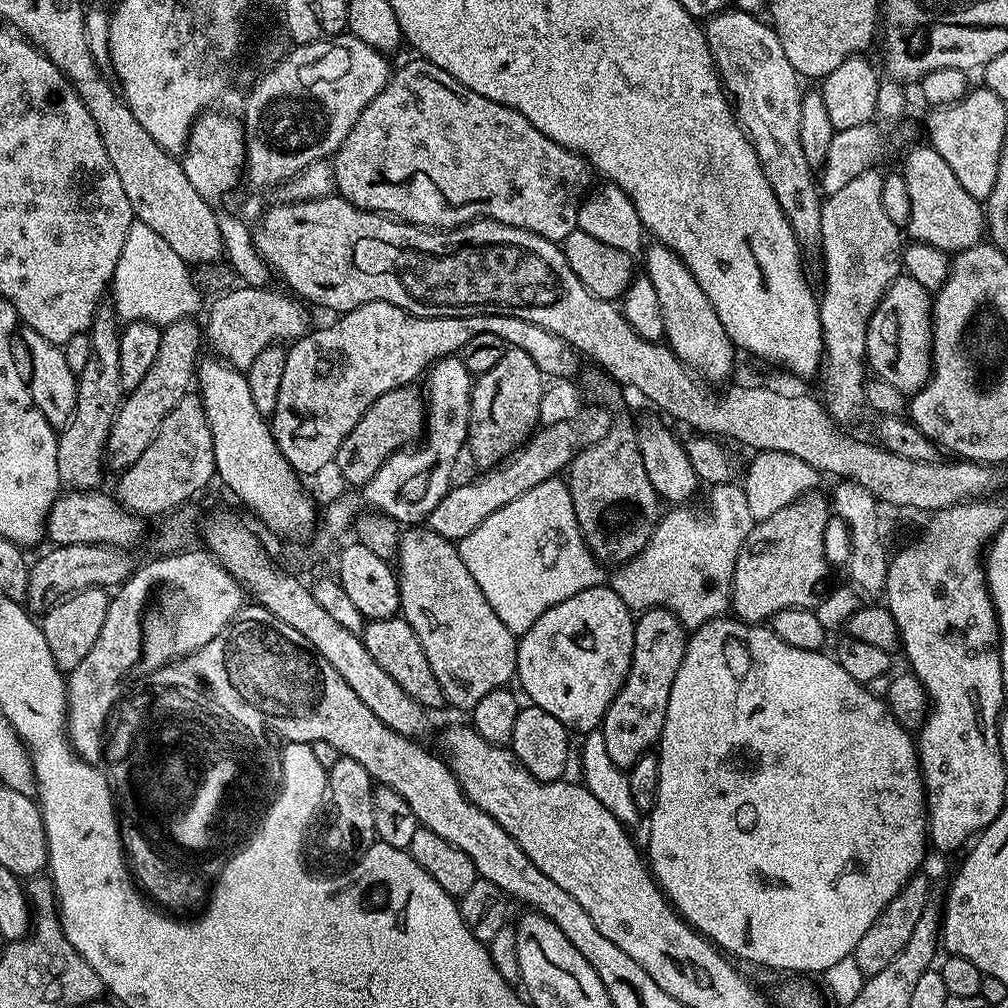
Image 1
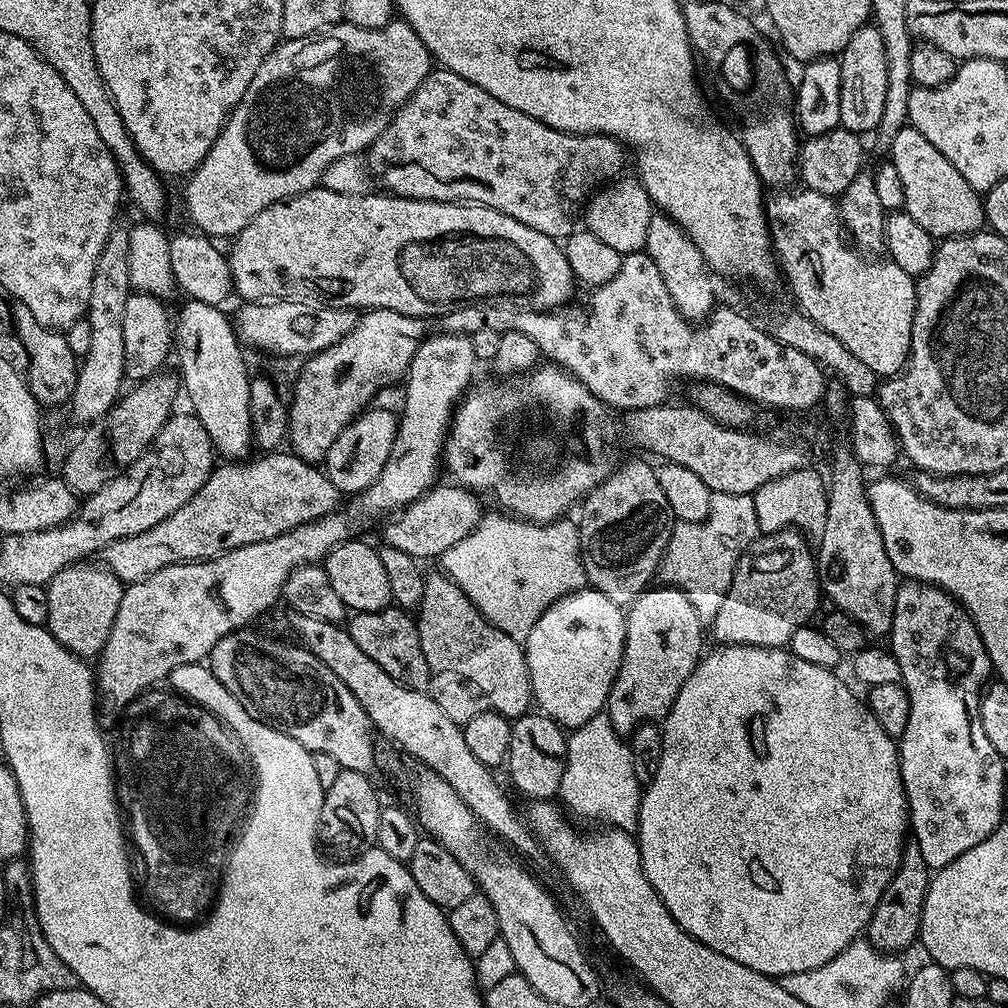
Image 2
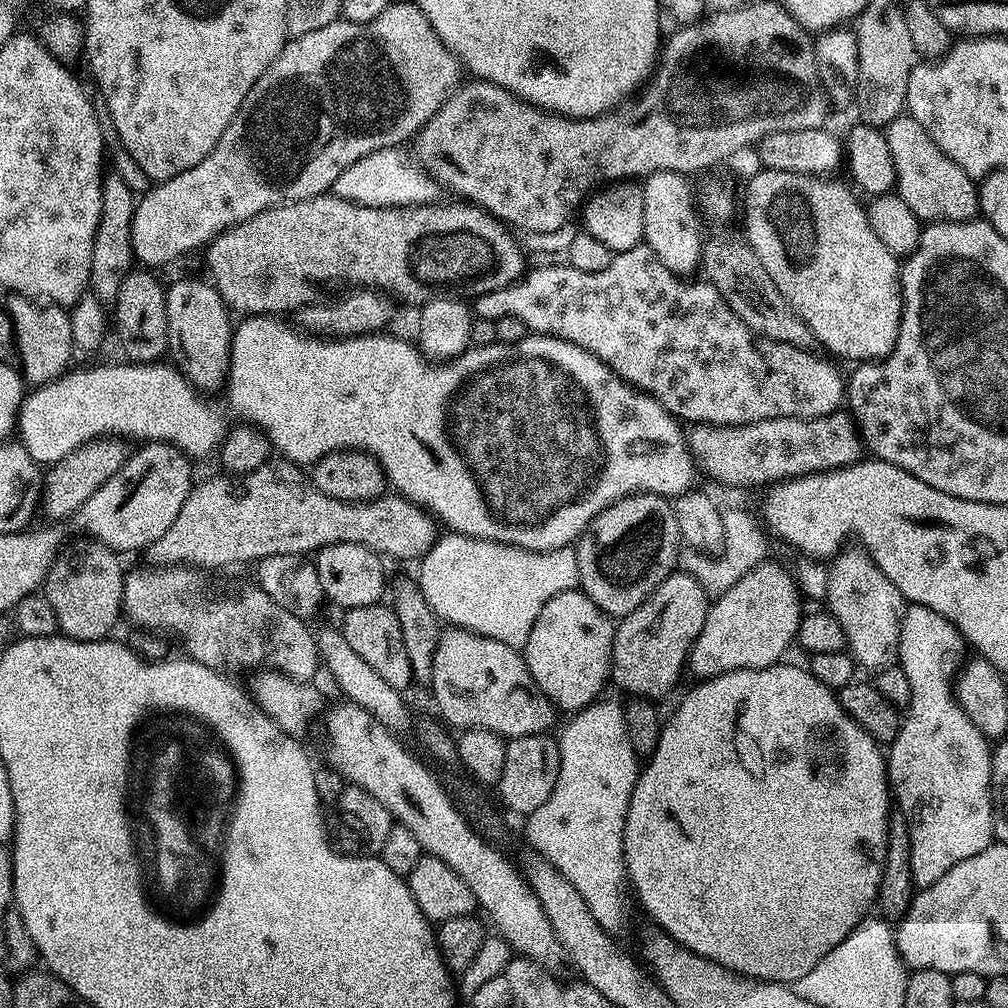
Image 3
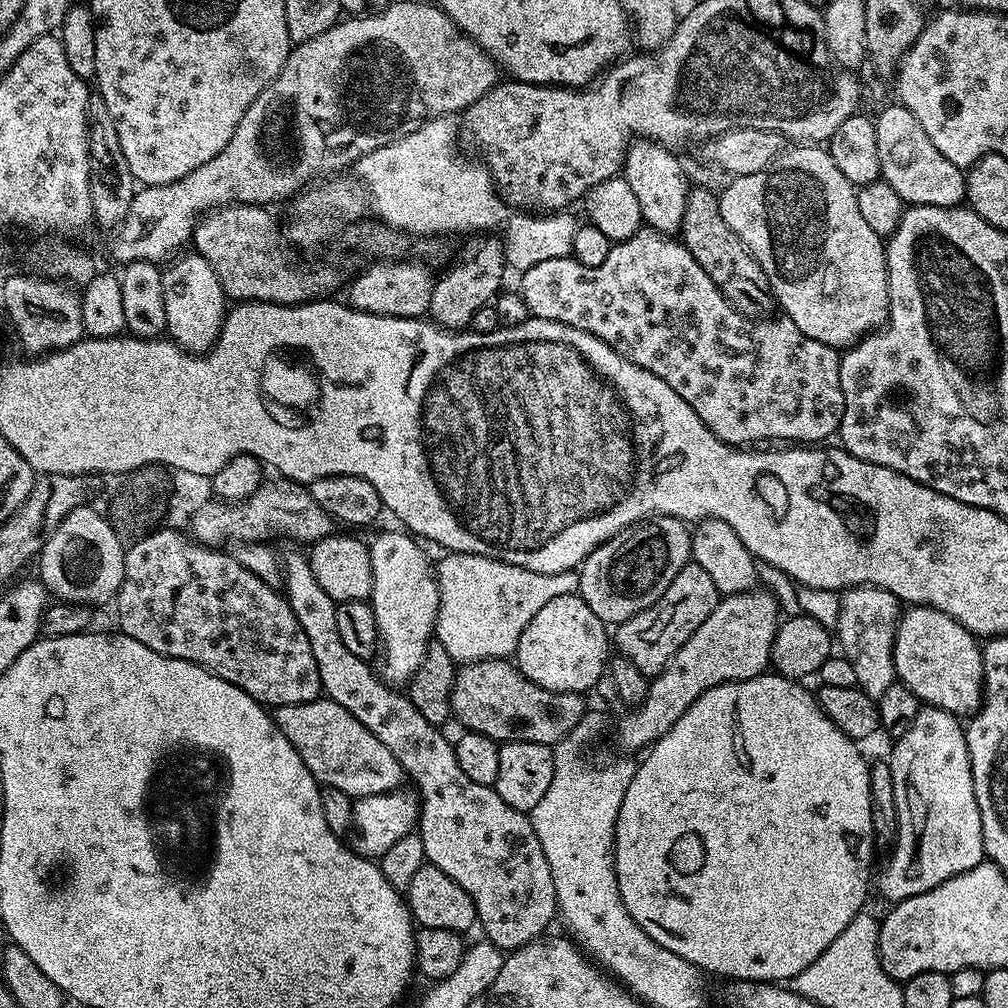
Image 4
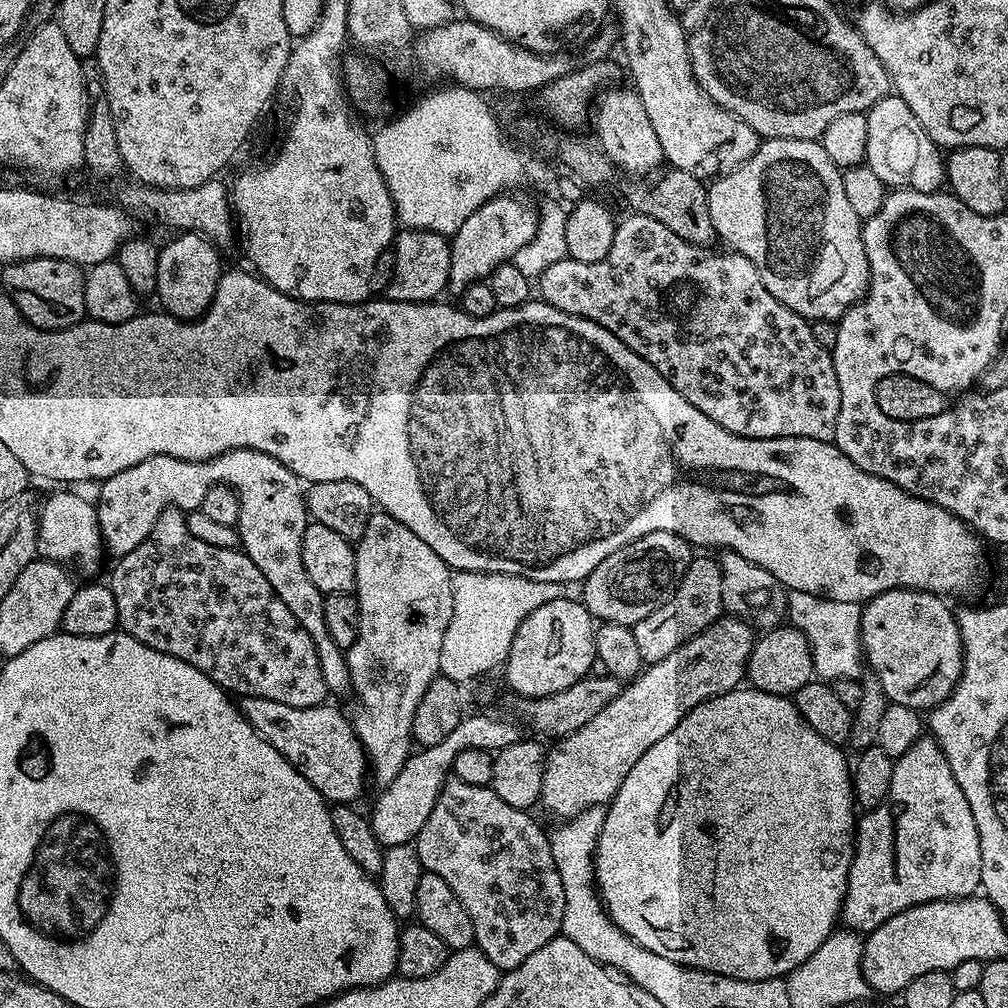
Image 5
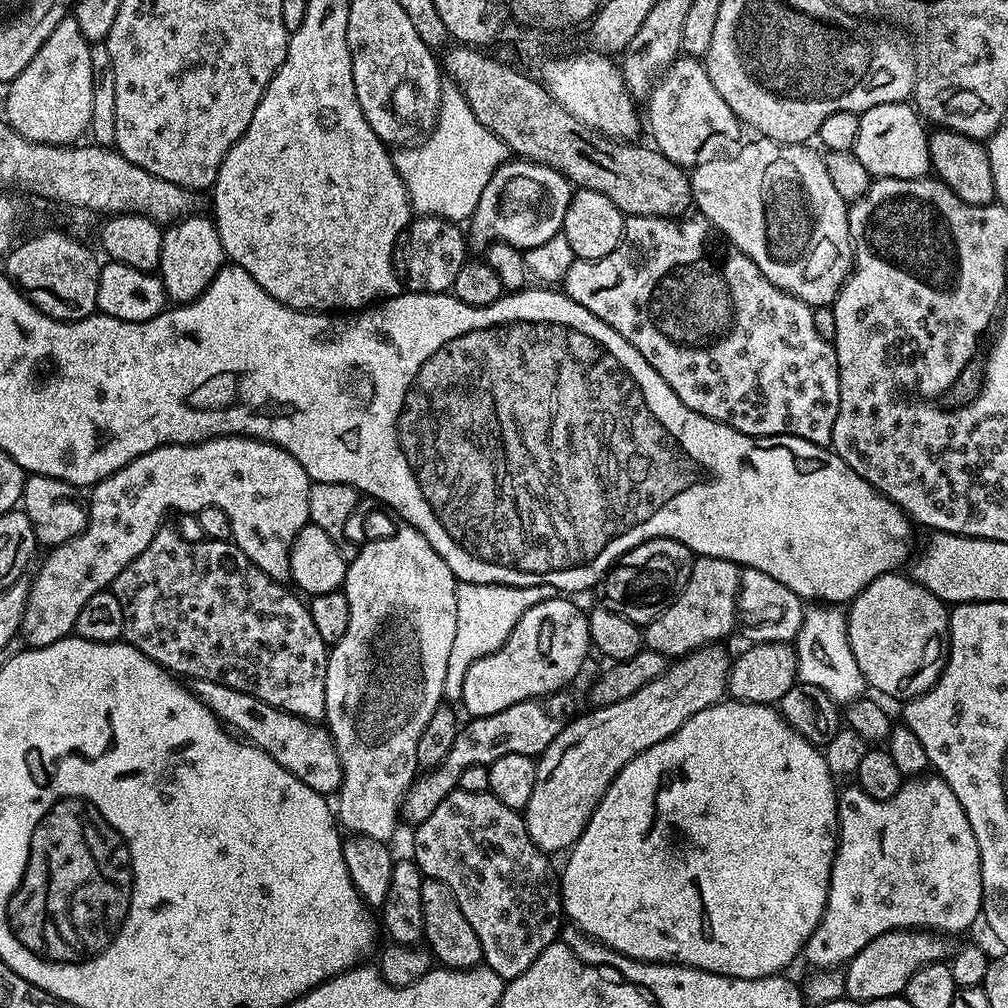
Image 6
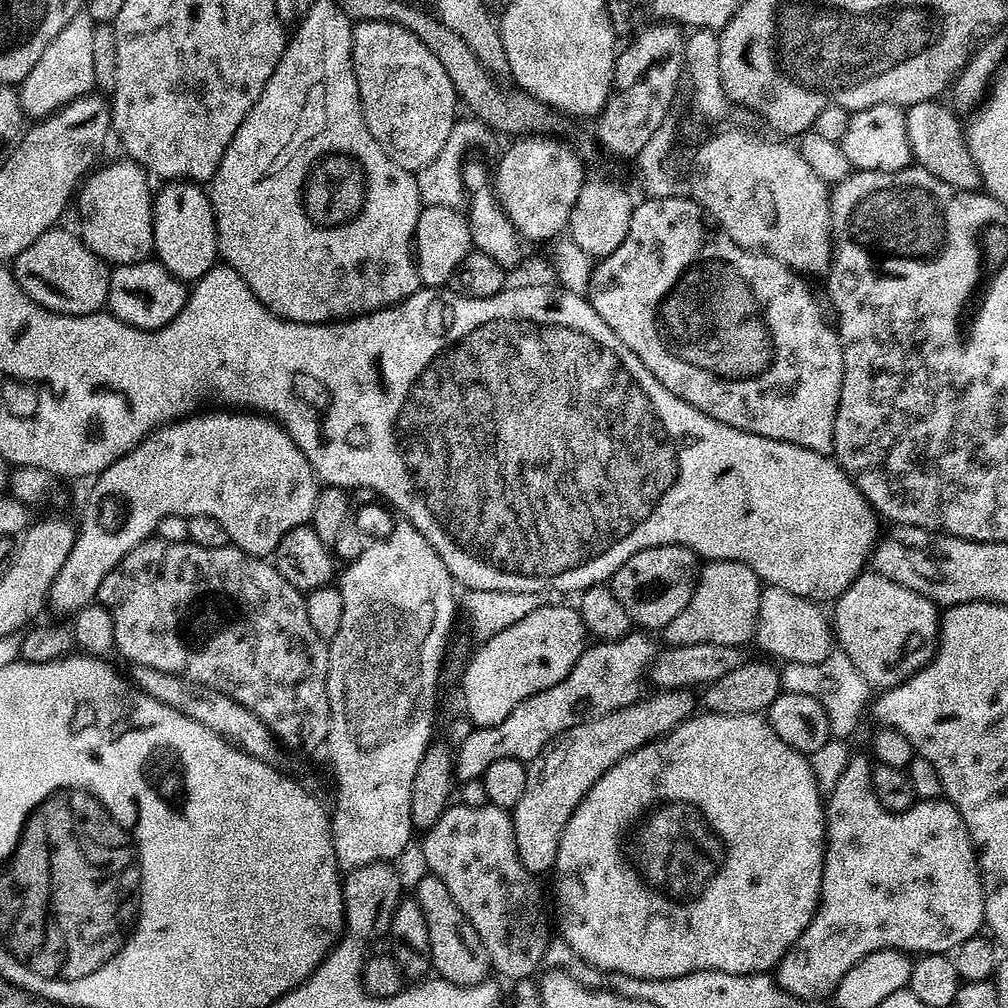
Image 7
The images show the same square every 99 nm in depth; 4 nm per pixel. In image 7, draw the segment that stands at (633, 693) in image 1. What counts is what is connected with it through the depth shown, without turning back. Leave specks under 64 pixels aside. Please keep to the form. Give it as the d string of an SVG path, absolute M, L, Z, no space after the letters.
M737 560L707 561L699 569L696 589L692 591L690 602L686 602L682 614L678 614L674 622L662 629L663 643L673 648L702 642L744 646L756 634L761 591L762 581L754 574L754 570L750 570L750 566Z

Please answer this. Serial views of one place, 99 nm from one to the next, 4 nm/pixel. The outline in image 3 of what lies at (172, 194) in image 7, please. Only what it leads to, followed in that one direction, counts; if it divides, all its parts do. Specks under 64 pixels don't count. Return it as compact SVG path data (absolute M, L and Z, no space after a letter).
M176 280L172 285L167 285L164 297L171 359L193 388L208 393L216 392L219 388L221 391L225 387L234 324L228 321L230 309L218 294L216 285L204 280Z

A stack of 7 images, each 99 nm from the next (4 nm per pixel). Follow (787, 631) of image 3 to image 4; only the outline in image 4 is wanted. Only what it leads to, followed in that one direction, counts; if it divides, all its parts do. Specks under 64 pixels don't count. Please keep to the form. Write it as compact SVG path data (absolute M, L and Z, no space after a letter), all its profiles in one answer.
M768 590L739 592L719 600L714 610L710 610L710 618L706 618L706 622L702 622L702 626L698 626L698 630L694 630L690 638L686 638L684 645L668 659L668 665L658 675L651 677L644 700L635 710L625 711L625 716L617 722L616 742L624 751L621 753L636 754L632 752L638 751L639 748L647 749L655 744L658 738L662 738L662 734L666 734L666 730L670 730L670 726L674 726L674 722L678 722L678 718L682 718L682 714L686 714L689 706L714 685L729 684L761 675L769 667L772 643L781 619L782 615L776 599Z

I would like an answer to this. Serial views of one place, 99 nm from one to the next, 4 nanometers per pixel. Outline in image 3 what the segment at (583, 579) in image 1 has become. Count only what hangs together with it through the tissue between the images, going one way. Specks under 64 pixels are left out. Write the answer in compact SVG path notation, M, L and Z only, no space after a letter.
M459 534L444 535L437 539L429 552L419 561L420 576L418 575L418 583L422 594L426 598L426 602L430 602L430 606L435 610L436 615L440 617L441 621L457 628L465 628L471 632L477 632L486 638L494 638L498 642L506 642L506 646L517 650L523 649L525 642L530 638L530 630L534 630L534 622L538 622L538 614L542 614L542 606L546 606L546 602L550 602L550 598L554 598L563 592L573 591L579 585L580 575L578 574L578 558L576 557L575 547L569 546L567 548L559 548L558 550L550 550L549 552L531 552L513 544L483 540L474 536L462 536Z

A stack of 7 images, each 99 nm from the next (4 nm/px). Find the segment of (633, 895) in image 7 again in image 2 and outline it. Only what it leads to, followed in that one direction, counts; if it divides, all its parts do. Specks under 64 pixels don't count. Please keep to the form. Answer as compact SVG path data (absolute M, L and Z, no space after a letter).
M726 644L713 647L713 649L713 652L711 649L707 654L700 657L699 662L696 663L694 674L690 674L690 678L686 678L682 690L678 690L678 698L674 698L674 706L668 711L668 715L662 721L661 762L658 765L658 772L653 780L643 789L640 798L640 818L638 821L640 832L638 831L638 843L640 845L640 853L642 854L642 870L646 874L650 886L654 886L654 890L662 898L666 910L670 910L670 914L678 922L678 926L682 926L682 930L689 932L698 942L710 946L710 950L718 950L718 954L726 954L726 958L734 958L734 962L742 962L742 966L750 966L750 970L758 970L762 974L773 978L789 976L795 972L814 970L818 966L830 962L830 958L834 958L842 950L846 950L846 946L850 946L852 941L857 939L867 929L874 910L880 905L880 899L886 890L886 886L900 868L900 855L904 853L906 837L910 832L908 803L906 802L904 783L900 773L900 749L893 736L886 734L886 730L882 730L878 718L874 718L874 714L868 708L867 703L861 697L859 700L836 677L837 673L833 669L814 666L810 662L802 662L802 658L795 656L787 647L759 648L758 646L748 646L746 644Z

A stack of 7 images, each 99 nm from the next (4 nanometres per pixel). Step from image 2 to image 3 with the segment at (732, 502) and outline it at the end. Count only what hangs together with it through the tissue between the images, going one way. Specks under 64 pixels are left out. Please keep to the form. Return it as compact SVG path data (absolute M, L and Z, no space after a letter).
M734 508L724 512L723 534L724 542L721 553L712 555L695 550L686 550L681 553L680 557L681 569L690 573L712 598L725 593L744 574L752 570L754 566L761 564L770 554L766 540L768 536L763 525L757 517L755 519L746 510Z

